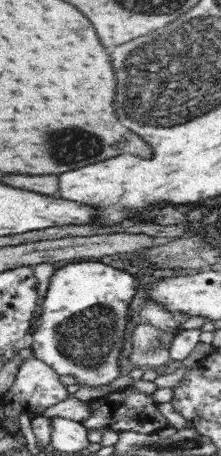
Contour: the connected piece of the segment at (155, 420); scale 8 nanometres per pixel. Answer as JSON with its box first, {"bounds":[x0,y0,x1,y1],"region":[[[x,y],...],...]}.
{"bounds":[79,387,172,434],"region":[[[136,387],[119,389],[106,396],[94,397],[94,399],[83,401],[89,407],[90,414],[79,423],[84,430],[90,433],[93,431],[114,431],[118,433],[133,432],[138,434],[158,434],[164,429],[172,427],[170,421],[164,417],[158,408],[159,403],[154,399],[152,393],[143,394]]]}

